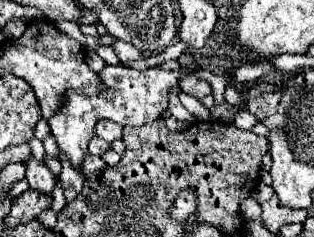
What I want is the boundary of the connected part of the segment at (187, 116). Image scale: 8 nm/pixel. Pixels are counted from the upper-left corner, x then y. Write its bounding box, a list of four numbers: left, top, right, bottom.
[168,93,196,123]

